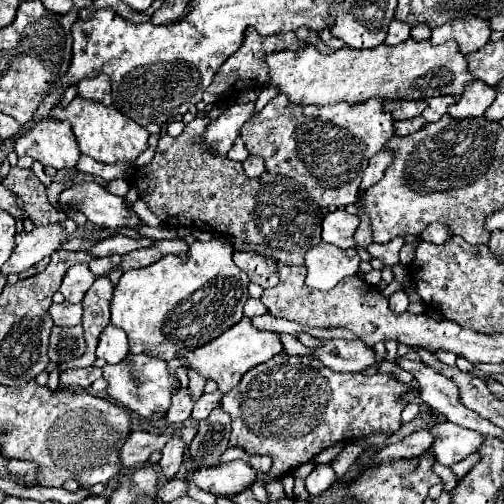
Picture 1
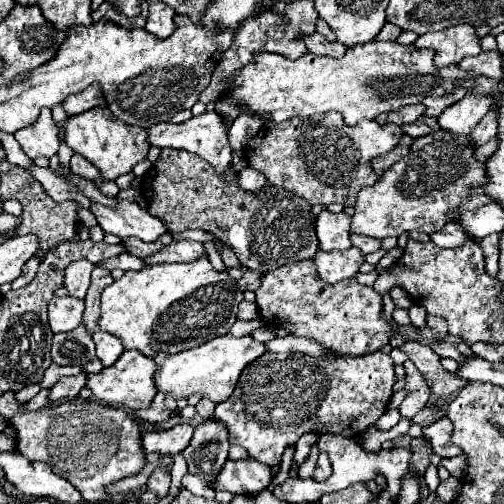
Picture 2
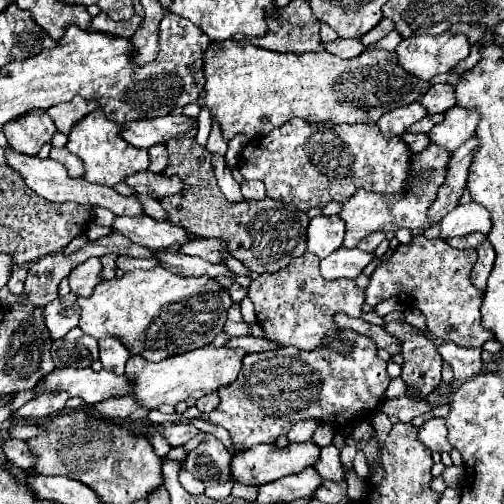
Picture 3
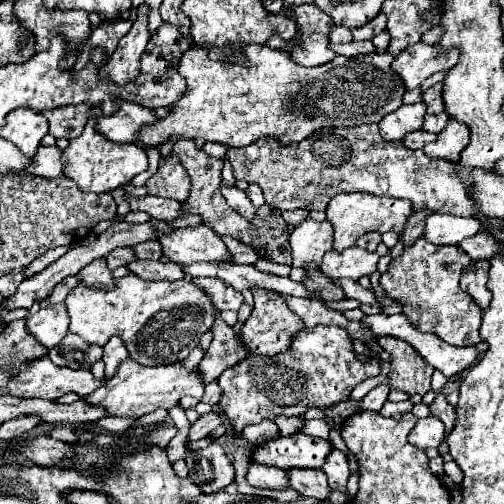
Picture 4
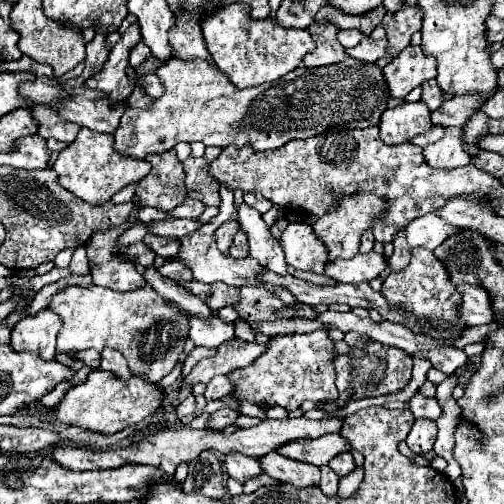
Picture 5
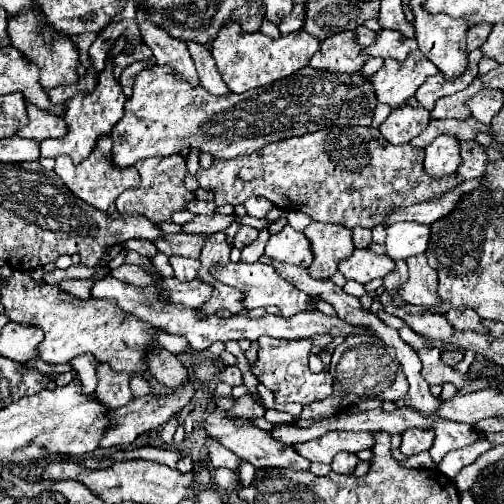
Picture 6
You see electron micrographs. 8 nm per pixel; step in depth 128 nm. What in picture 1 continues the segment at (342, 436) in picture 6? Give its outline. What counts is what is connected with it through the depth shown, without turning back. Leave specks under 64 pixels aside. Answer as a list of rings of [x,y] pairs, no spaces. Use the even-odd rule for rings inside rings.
[[[234,460],[212,468],[200,468],[188,478],[202,490],[216,496],[234,496],[256,482],[256,470],[242,460]]]

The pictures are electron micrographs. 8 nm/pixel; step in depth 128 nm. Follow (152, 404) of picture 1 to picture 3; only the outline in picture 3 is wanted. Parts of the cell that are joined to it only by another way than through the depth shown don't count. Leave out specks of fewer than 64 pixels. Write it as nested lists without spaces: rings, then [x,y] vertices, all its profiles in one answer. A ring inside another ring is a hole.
[[[54,368],[32,388],[32,392],[36,396],[68,392],[70,396],[80,396],[86,404],[94,404],[112,396],[128,394],[128,380],[108,370],[94,372],[92,368]]]

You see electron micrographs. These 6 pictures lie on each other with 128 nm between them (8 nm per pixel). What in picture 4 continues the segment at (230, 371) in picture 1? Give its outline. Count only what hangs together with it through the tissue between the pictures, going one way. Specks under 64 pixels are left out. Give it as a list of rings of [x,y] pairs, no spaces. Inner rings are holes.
[[[130,358],[120,364],[116,374],[112,378],[106,378],[92,394],[84,396],[82,400],[90,406],[100,406],[110,416],[126,416],[126,418],[140,418],[148,412],[154,412],[158,408],[172,408],[182,396],[194,396],[202,398],[204,384],[198,376],[198,370],[186,370],[178,362],[170,366],[140,366],[132,362]]]

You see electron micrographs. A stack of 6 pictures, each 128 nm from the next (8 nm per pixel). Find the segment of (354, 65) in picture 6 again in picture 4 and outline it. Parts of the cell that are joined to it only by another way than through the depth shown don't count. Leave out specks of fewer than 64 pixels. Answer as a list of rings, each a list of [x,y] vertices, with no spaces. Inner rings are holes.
[[[302,4],[294,8],[296,24],[302,32],[304,46],[296,46],[294,42],[286,42],[278,36],[268,40],[270,48],[290,50],[294,48],[294,62],[302,66],[322,66],[336,58],[336,52],[330,50],[330,32],[336,26],[328,14],[324,14],[316,4]]]

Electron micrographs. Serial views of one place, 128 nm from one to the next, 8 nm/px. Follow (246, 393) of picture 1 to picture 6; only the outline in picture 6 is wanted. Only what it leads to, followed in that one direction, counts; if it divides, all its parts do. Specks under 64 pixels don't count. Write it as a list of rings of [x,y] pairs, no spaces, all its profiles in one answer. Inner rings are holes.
[[[262,336],[258,340],[258,360],[252,366],[252,372],[260,380],[260,384],[264,384],[266,388],[270,388],[274,392],[278,404],[298,402],[302,406],[308,406],[308,404],[324,400],[332,394],[332,382],[334,380],[332,380],[330,372],[314,374],[314,372],[308,370],[310,348],[312,348],[312,342],[308,338],[286,342],[286,340],[276,340],[276,338]]]

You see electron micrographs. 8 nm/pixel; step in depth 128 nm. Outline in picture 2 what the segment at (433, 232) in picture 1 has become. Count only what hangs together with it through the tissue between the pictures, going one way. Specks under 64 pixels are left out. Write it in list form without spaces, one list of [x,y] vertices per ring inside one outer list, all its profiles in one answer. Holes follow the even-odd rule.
[[[448,222],[444,224],[444,228],[440,232],[434,232],[430,234],[432,242],[438,244],[440,248],[458,248],[462,246],[466,240],[470,240],[466,234],[464,234],[464,228],[460,228],[456,222]]]

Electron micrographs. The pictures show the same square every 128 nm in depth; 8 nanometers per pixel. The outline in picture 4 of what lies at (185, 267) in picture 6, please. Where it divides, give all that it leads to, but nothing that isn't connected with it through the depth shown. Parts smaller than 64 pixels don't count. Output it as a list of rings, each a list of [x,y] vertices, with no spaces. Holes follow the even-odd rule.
[[[136,260],[132,264],[128,264],[128,268],[132,270],[132,274],[144,278],[144,280],[168,280],[168,282],[176,282],[176,280],[184,280],[186,274],[178,264],[172,262],[146,262],[146,260]]]

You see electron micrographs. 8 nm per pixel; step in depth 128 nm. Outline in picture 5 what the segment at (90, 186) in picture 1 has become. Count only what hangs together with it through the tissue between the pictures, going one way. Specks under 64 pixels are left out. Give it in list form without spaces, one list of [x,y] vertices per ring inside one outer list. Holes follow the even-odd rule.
[[[220,186],[221,203],[219,206],[219,214],[212,218],[208,224],[200,226],[196,232],[192,232],[192,236],[184,236],[182,238],[182,248],[180,248],[180,254],[176,256],[178,260],[184,260],[190,268],[192,268],[192,274],[196,280],[200,282],[206,282],[206,284],[214,284],[214,282],[224,282],[228,286],[258,286],[258,288],[266,288],[266,290],[272,290],[276,298],[280,298],[286,306],[294,306],[296,304],[296,298],[294,294],[284,288],[284,286],[274,286],[270,282],[266,282],[262,278],[262,272],[266,270],[264,266],[260,266],[258,260],[254,258],[232,258],[232,256],[224,256],[218,248],[216,248],[216,240],[214,240],[214,233],[216,229],[224,222],[232,219],[237,219],[237,212],[234,208],[234,193],[226,186]]]

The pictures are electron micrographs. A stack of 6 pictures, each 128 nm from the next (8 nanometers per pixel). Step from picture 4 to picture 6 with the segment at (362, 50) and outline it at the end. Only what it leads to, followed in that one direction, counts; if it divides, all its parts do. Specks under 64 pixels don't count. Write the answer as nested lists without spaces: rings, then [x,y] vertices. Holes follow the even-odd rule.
[[[380,30],[376,44],[366,48],[370,56],[394,58],[394,60],[404,60],[412,50],[416,50],[416,40],[404,38],[394,30]]]

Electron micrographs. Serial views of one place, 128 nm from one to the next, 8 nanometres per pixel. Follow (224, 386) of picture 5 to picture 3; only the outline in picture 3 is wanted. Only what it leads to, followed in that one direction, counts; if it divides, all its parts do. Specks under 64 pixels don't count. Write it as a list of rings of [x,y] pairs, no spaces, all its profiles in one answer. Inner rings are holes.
[[[210,392],[210,394],[206,394],[206,396],[202,396],[200,400],[198,400],[198,404],[196,404],[202,412],[206,412],[206,414],[210,414],[216,406],[218,406],[218,392]]]

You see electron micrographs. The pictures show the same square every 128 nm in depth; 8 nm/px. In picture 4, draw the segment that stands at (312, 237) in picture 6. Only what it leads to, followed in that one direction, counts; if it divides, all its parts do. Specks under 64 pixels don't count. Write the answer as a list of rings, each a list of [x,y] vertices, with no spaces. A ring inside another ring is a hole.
[[[354,192],[354,194],[336,194],[326,208],[326,220],[334,228],[334,250],[342,252],[356,244],[356,240],[364,232],[396,232],[400,234],[400,228],[404,228],[404,220],[412,214],[412,204],[408,200],[388,198],[388,196],[374,196],[368,192]]]

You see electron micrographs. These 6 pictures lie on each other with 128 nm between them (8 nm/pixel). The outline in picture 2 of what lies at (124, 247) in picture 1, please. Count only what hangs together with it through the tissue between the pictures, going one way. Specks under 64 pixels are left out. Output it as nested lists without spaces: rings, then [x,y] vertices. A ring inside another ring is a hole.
[[[168,234],[168,236],[160,236],[160,240],[156,240],[156,242],[152,242],[152,244],[146,244],[146,242],[142,242],[142,240],[124,240],[124,246],[128,248],[130,254],[134,254],[134,256],[138,256],[138,258],[148,258],[148,256],[160,252],[160,250],[162,250],[164,246],[168,246],[170,242],[172,242],[172,236]]]

